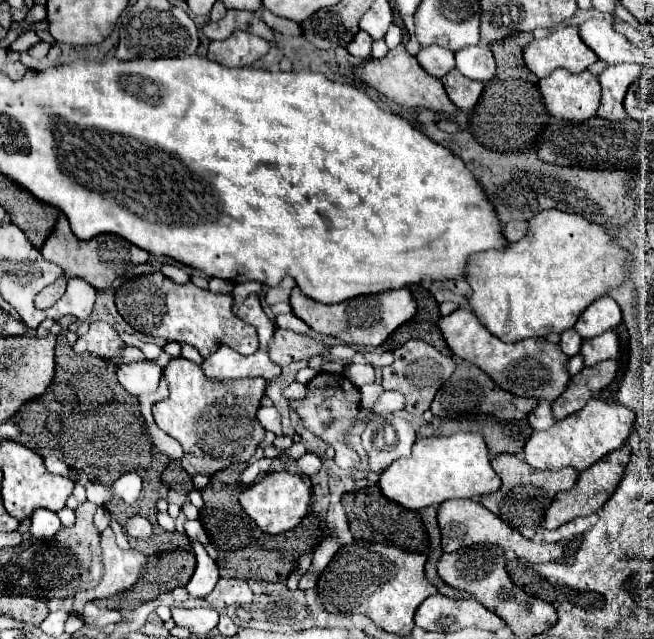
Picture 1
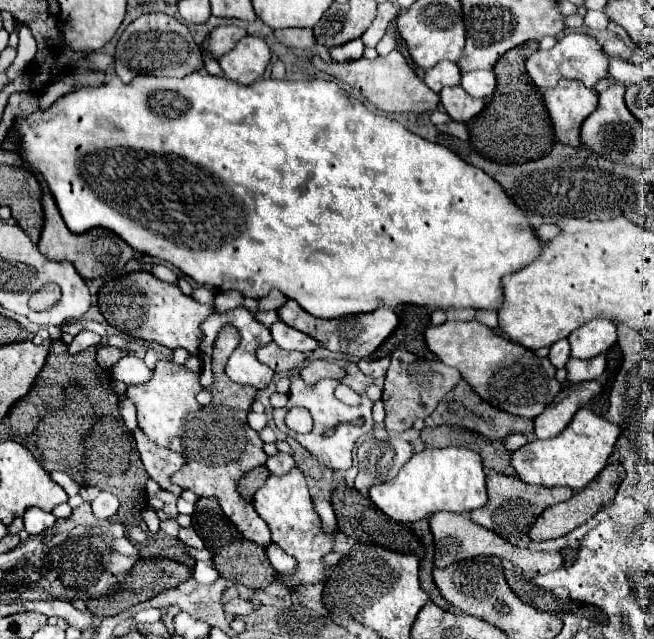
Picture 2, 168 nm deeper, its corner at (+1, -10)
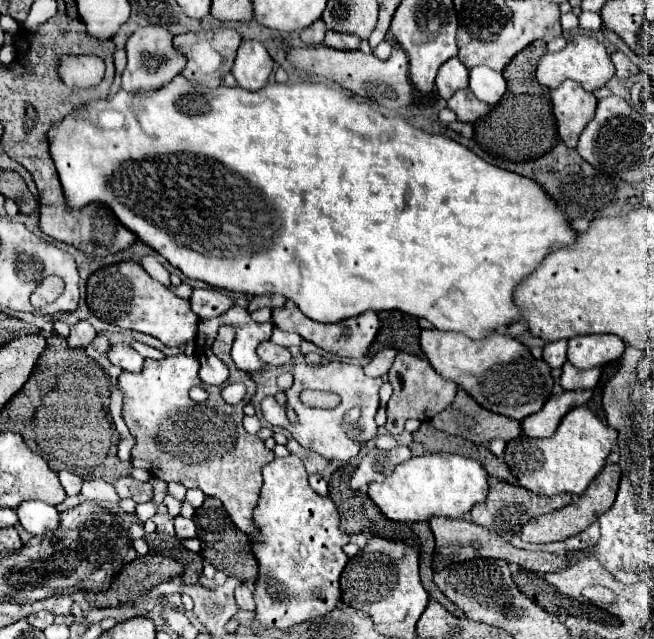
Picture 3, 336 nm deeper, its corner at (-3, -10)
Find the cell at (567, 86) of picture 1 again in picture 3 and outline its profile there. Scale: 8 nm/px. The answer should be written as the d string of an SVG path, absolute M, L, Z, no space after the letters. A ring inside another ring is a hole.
M564 80L550 92L558 134L568 148L576 148L586 124L594 118L596 96L586 92L578 82Z

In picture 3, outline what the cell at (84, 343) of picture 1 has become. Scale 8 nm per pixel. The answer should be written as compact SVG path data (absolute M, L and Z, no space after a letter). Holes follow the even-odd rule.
M82 320L82 322L74 324L74 326L70 326L68 346L70 348L84 348L84 346L88 346L94 340L94 336L96 336L96 330L92 328L92 324Z

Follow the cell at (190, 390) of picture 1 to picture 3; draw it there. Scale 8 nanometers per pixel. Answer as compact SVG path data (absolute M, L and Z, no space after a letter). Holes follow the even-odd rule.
M222 326L218 330L218 338L214 342L214 352L220 360L224 360L224 364L230 368L230 378L224 382L226 384L234 384L234 382L242 382L246 384L246 396L242 402L230 406L222 400L220 392L224 386L208 386L210 398L206 402L194 402L188 396L188 390L192 386L204 386L198 380L198 360L196 356L186 356L186 354L178 354L178 356L168 356L164 360L152 360L146 358L144 360L144 368L140 372L122 372L118 376L118 388L124 396L124 404L122 404L122 418L126 422L126 426L130 428L132 436L136 438L136 444L132 446L132 458L142 458L148 460L152 464L150 472L152 476L164 480L164 482L182 482L186 488L200 488L206 496L214 496L218 500L222 500L226 512L230 514L232 522L250 538L256 540L258 530L256 524L252 520L252 512L256 508L258 496L260 496L260 488L262 488L262 468L274 460L274 452L266 450L264 442L256 436L256 434L248 434L242 426L242 418L244 412L242 408L250 402L250 398L254 396L254 382L246 372L240 372L232 358L230 358L230 348L234 342L234 328L232 326Z

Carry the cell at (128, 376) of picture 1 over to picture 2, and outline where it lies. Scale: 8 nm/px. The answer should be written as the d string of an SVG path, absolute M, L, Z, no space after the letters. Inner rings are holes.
M124 356L112 366L112 378L124 382L126 386L144 384L148 378L152 378L152 370L144 364L144 360L136 356Z

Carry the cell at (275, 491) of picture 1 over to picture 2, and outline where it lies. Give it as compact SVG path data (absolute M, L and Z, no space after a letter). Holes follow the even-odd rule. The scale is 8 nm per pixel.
M294 468L290 474L284 474L280 478L270 476L264 482L264 486L254 494L252 504L258 512L258 516L268 524L268 528L272 532L272 542L276 542L286 554L294 556L298 562L298 570L290 576L290 580L278 576L278 582L284 582L290 590L294 590L298 586L322 582L326 576L322 556L326 556L332 550L334 538L322 530L322 522L312 506L312 496L308 492L304 474L298 468Z

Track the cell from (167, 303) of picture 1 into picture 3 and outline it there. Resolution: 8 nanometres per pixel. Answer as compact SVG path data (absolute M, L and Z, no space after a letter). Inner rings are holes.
M134 260L104 266L90 274L86 282L86 304L96 318L112 322L120 328L150 334L166 346L180 346L196 336L198 316L190 310L188 300L178 298L166 286L152 280Z

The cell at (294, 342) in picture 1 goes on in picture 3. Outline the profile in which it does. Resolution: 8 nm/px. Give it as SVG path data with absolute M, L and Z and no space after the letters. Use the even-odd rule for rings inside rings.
M268 340L268 342L262 342L262 344L258 346L258 356L260 356L262 362L272 364L272 366L292 364L292 354L288 352L288 348L276 346L276 344L272 344L270 340Z

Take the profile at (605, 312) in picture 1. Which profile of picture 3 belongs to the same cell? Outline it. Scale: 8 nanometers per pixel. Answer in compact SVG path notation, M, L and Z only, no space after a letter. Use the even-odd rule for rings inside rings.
M588 334L568 340L568 362L580 370L600 368L608 362L620 360L624 342L612 334Z

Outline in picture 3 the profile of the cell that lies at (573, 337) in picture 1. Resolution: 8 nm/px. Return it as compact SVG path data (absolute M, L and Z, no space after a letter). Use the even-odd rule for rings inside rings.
M556 340L556 342L548 342L544 346L544 354L542 360L550 366L550 368L562 368L562 364L566 362L566 340Z

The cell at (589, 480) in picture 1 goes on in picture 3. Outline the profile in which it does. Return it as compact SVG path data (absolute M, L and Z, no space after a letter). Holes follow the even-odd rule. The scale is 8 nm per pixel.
M606 464L604 470L590 482L590 486L586 488L584 494L580 494L570 506L560 508L552 514L544 514L540 518L534 518L530 522L526 522L520 530L520 538L524 542L536 542L536 544L544 544L544 542L558 542L558 540L566 540L570 536L580 534L582 530L586 530L592 522L596 522L612 504L618 492L618 482L620 482L620 466L618 464Z

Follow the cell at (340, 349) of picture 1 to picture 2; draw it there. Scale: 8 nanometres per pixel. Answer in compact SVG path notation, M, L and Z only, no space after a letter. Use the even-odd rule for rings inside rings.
M276 322L276 324L270 328L270 332L272 332L274 342L276 342L280 348L284 348L284 350L300 350L300 352L310 354L310 352L314 352L314 350L320 346L314 338L308 338L304 332L296 330L296 328L290 328L290 326L284 324L284 322Z

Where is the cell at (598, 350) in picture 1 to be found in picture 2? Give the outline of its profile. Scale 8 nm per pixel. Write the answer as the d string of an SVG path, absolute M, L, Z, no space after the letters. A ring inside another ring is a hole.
M600 354L600 356L594 356L590 360L570 358L568 364L566 364L566 370L568 370L568 380L572 384L586 382L586 380L596 380L606 370L606 356Z

